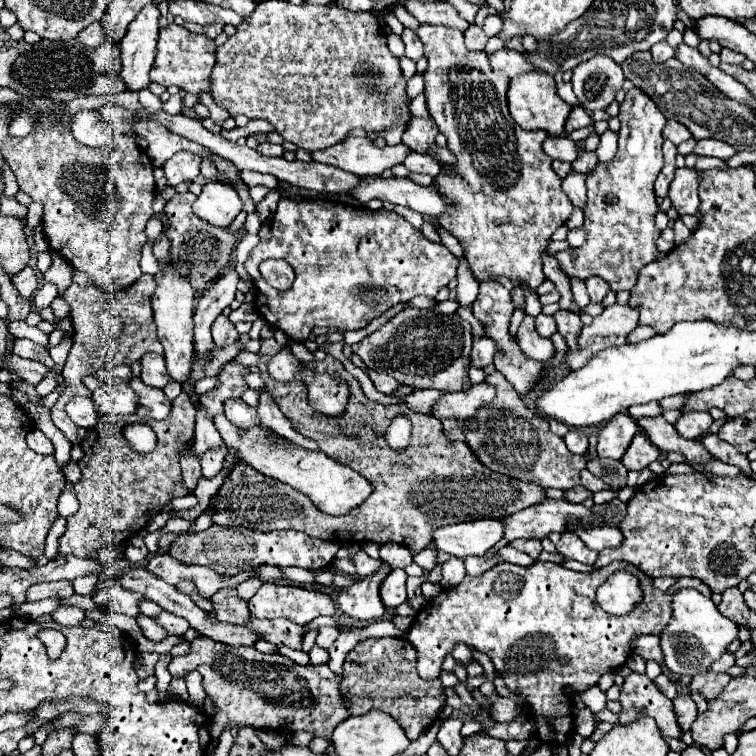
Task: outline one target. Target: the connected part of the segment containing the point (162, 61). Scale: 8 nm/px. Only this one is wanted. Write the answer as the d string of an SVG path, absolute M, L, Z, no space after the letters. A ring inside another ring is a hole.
M167 24L159 32L157 58L151 68L151 82L163 84L165 88L177 86L183 92L197 94L201 90L209 92L209 76L215 66L215 42L205 34L193 34L179 24Z

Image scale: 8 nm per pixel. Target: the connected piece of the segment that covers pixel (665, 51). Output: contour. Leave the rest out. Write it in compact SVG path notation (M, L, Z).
M661 40L659 44L655 44L655 48L651 48L651 54L653 54L655 62L665 62L671 56L675 56L675 50L665 40Z

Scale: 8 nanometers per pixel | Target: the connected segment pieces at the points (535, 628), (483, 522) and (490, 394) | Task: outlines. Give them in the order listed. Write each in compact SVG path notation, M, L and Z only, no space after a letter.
M501 562L495 568L487 570L483 576L477 576L477 578L465 576L461 584L443 590L437 598L427 602L427 606L417 614L417 618L413 620L413 626L407 632L407 640L411 640L411 644L415 644L415 650L419 652L419 664L417 664L419 676L423 676L423 680L437 678L437 670L441 670L439 668L441 660L435 660L433 656L437 654L441 658L447 654L447 640L461 640L467 646L485 652L493 660L495 670L501 672L505 686L527 702L527 708L535 720L535 730L541 742L545 744L569 742L573 734L571 730L573 728L573 706L571 706L573 692L587 690L589 686L597 684L597 680L605 672L623 666L629 656L631 640L637 634L661 636L663 628L673 616L671 604L673 604L675 592L679 592L681 588L695 588L703 596L711 596L711 588L695 578L681 577L675 580L675 584L667 592L661 592L653 588L649 576L643 576L639 580L643 588L643 600L629 614L613 616L601 610L601 606L595 600L595 592L617 570L627 570L629 574L637 578L643 575L639 569L631 568L631 564L623 564L623 562L611 562L609 566L603 566L591 574L575 572L555 562L535 562L531 566L515 566L515 564Z
M481 518L443 526L433 532L433 540L439 550L457 558L483 556L493 544L503 538L503 530L505 524L501 518Z
M481 382L465 392L449 392L433 408L433 416L443 420L443 416L473 416L479 408L495 398L495 386Z

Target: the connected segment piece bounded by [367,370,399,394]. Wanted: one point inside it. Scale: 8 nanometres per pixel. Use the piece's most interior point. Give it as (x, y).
(383, 383)

